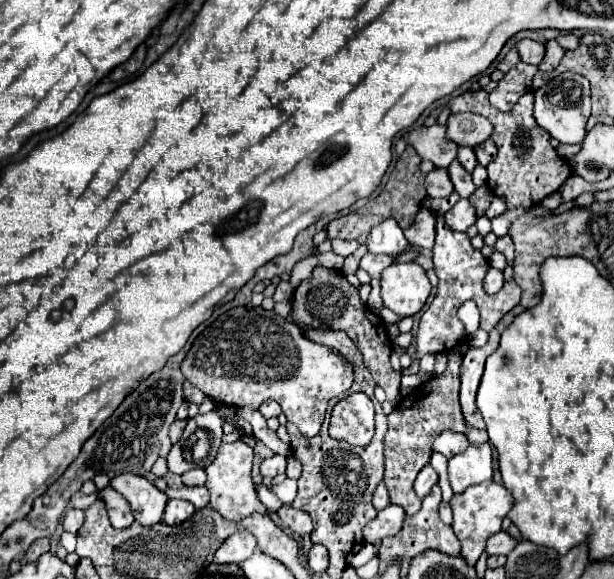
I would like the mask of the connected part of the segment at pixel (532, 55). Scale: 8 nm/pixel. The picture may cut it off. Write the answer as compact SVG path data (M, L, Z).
M519 40L517 42L517 52L519 52L523 62L539 64L545 56L545 44L535 42L535 40Z

